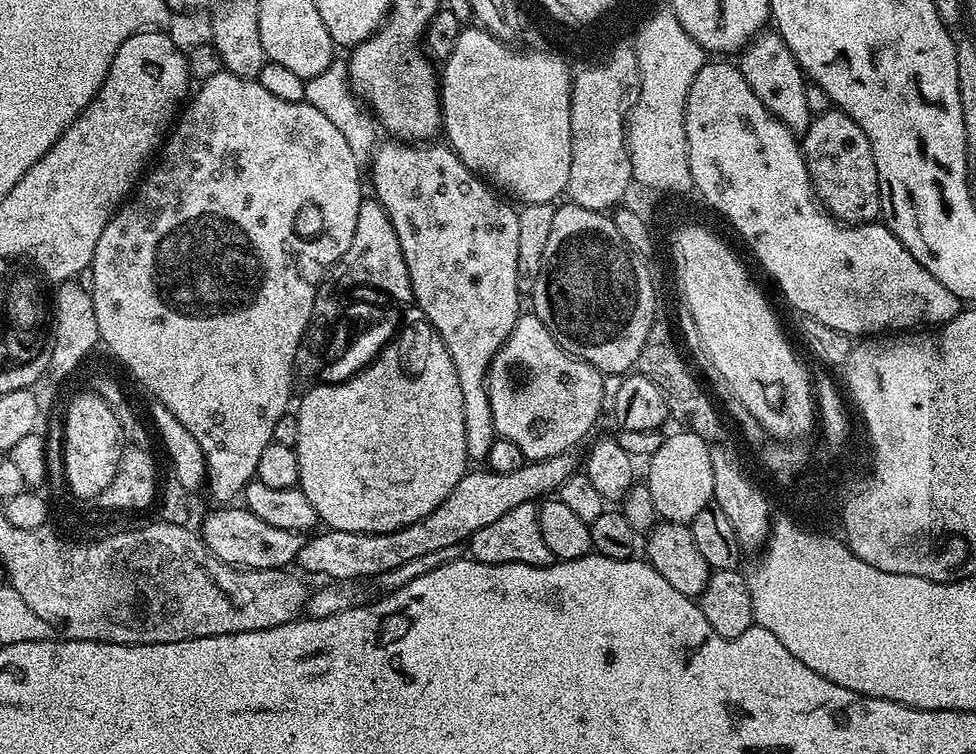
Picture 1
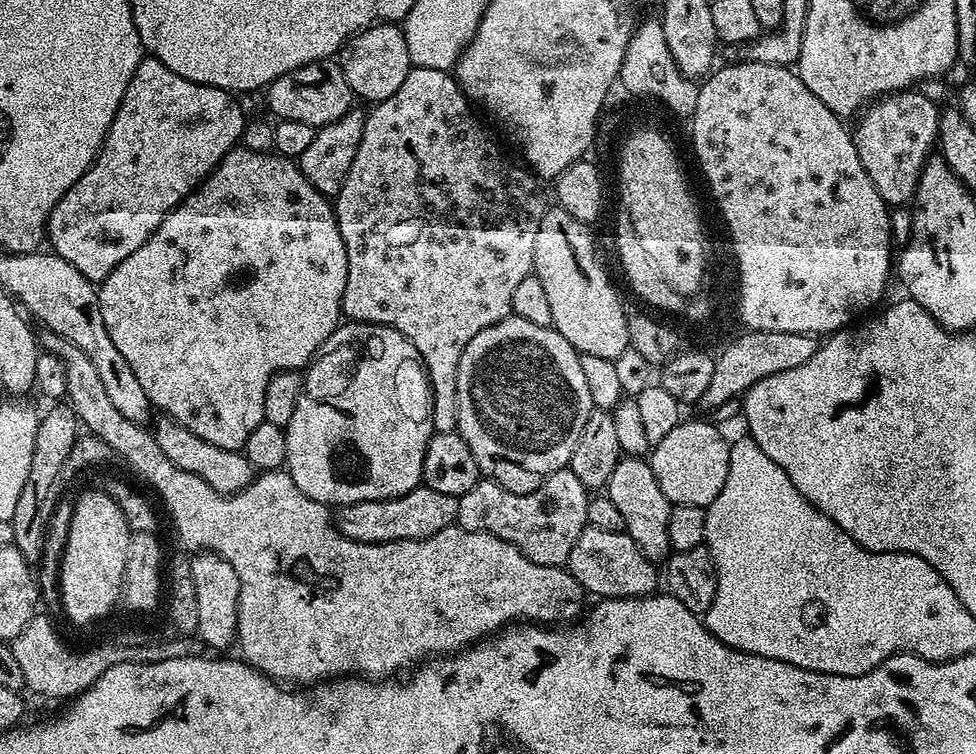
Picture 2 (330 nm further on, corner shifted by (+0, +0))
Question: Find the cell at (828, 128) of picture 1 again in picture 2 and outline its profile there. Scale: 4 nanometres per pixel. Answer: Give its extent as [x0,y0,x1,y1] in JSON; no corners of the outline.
[852,90,941,206]

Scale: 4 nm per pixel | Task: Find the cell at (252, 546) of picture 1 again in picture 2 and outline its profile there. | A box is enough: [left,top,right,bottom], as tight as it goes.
[334,486,457,544]

